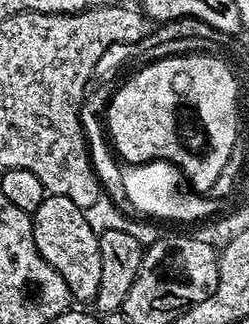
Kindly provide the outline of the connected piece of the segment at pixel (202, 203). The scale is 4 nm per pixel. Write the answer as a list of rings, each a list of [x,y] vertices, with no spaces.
[[[154,160],[148,163],[126,163],[121,166],[121,173],[131,208],[143,216],[196,221],[214,214],[222,207],[221,200],[194,190],[183,177],[182,171],[168,162]]]

